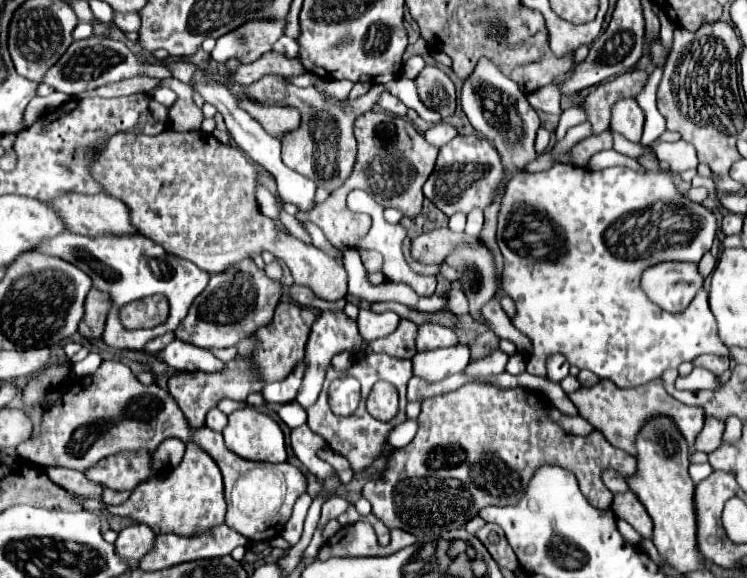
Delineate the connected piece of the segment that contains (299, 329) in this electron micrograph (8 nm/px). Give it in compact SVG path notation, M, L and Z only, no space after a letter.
M283 300L277 306L277 314L273 314L273 326L263 326L253 332L255 350L251 358L241 358L239 354L225 364L221 372L177 372L169 378L169 394L179 404L181 412L189 420L193 428L201 428L205 424L205 414L217 406L223 398L245 400L251 392L261 392L265 384L277 382L289 376L289 370L297 366L297 362L305 354L305 342L309 338L309 330L313 326L313 318L317 318L309 308L297 306L291 300Z

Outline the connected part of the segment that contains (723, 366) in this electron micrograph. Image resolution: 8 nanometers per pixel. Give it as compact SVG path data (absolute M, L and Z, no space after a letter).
M697 356L697 360L693 360L693 366L707 368L715 376L719 376L729 368L729 358L727 356Z

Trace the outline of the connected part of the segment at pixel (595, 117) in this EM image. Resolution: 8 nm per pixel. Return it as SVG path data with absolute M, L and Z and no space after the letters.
M641 70L625 72L611 80L605 80L591 88L591 94L585 98L587 120L593 124L593 134L599 134L609 128L611 108L621 98L635 98L647 84L649 74Z

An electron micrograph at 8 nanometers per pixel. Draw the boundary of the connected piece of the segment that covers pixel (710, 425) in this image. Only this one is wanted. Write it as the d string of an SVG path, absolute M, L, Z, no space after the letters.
M707 418L703 430L695 438L695 450L701 450L701 452L713 452L713 450L717 450L721 446L723 430L725 430L725 424L721 420Z

